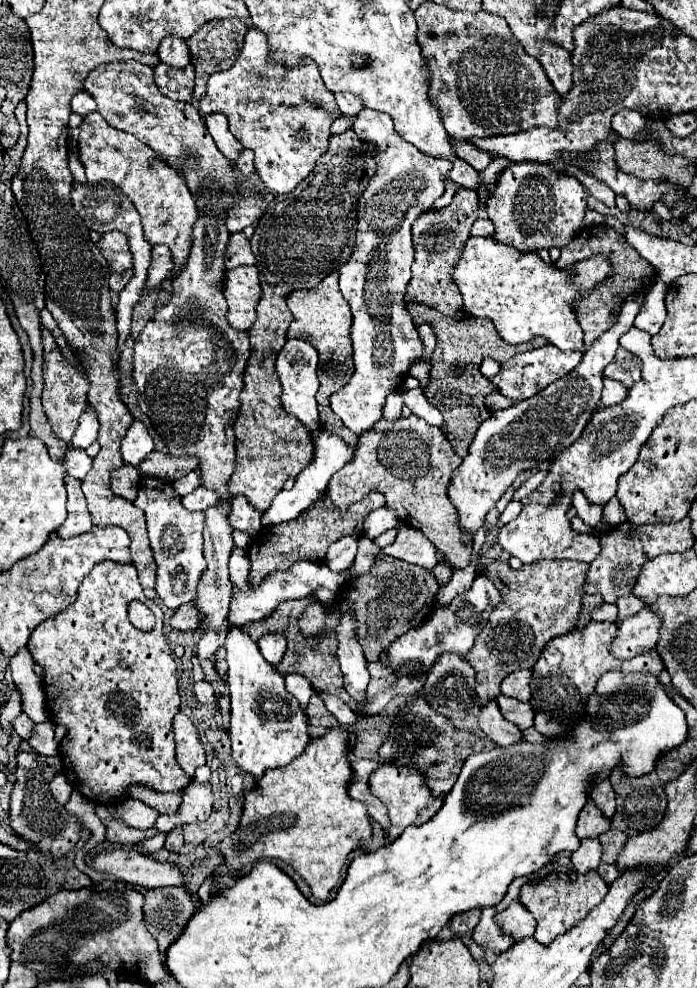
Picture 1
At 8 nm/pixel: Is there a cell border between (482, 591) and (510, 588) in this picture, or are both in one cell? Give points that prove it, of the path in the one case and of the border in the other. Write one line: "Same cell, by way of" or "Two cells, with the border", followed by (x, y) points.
Two cells, with the border (489, 618), (491, 610), (494, 610), (495, 606), (498, 606), (499, 602), (502, 601), (502, 594), (483, 570)

